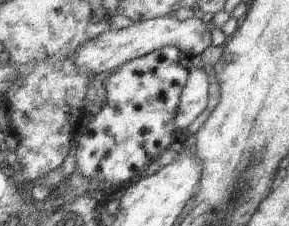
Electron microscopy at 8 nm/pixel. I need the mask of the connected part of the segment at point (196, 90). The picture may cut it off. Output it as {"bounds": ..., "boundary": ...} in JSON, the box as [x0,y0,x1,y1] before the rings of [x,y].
{"bounds":[174,68,208,132],"boundary":[[[192,68],[188,72],[188,80],[180,94],[180,104],[174,126],[177,132],[188,130],[190,125],[207,108],[208,104],[208,74],[203,69]]]}

